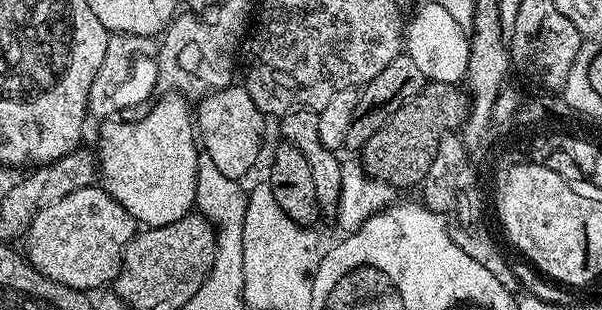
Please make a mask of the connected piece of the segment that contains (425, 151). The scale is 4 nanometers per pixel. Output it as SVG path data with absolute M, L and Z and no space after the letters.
M428 82L412 100L405 102L369 142L361 149L363 169L373 179L391 185L396 190L422 185L433 158L437 158L439 138L462 129L471 115L471 96L459 84Z

